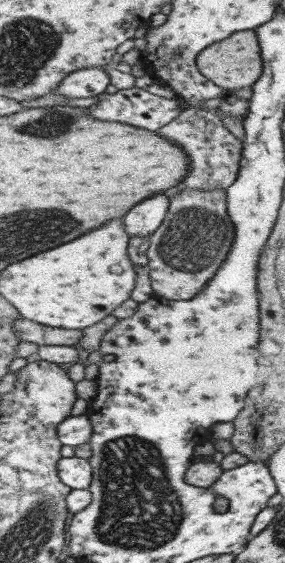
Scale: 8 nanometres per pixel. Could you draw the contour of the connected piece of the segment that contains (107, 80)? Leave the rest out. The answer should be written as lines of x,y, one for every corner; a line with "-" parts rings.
110,66
92,67
72,72
52,93
65,98
97,97
106,92
106,88
112,84
109,68

